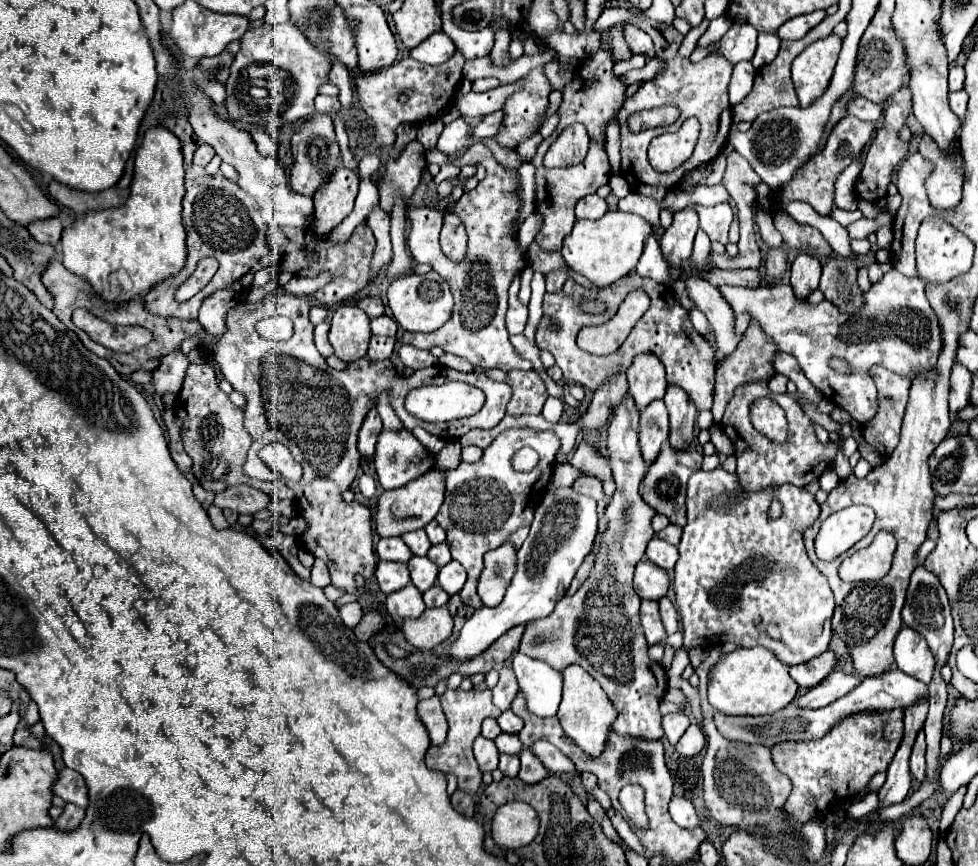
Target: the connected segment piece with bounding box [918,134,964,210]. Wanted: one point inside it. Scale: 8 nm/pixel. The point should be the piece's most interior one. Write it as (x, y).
(944, 186)

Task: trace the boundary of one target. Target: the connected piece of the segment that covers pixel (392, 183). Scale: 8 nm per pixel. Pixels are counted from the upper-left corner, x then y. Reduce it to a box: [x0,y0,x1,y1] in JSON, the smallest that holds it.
[378,140,424,212]

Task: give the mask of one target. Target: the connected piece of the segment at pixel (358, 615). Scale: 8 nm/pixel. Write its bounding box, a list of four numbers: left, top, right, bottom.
[338,602,362,628]

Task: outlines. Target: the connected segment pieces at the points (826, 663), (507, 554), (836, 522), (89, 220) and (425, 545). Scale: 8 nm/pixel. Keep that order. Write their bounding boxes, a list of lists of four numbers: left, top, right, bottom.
[[790,650,836,690],[478,542,518,608],[816,504,874,560],[62,126,186,302],[402,530,432,556]]

